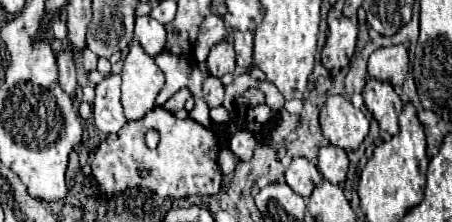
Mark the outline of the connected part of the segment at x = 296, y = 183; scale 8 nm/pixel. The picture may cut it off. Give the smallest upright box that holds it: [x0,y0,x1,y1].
[285,158,323,198]

